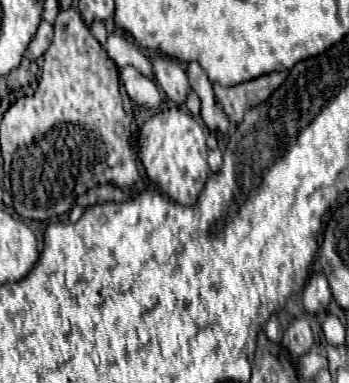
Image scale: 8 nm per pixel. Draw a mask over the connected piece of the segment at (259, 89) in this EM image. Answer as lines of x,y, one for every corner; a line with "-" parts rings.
271,72
265,76
259,76
249,82
241,82
237,86
221,86
213,84
213,92
217,94
217,102
221,110
227,114
227,118
233,124
239,124
243,120
243,114
255,106
259,106
263,100
271,96
275,88
279,88
285,80
287,72

